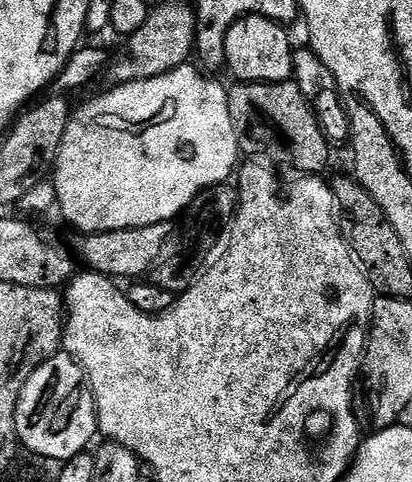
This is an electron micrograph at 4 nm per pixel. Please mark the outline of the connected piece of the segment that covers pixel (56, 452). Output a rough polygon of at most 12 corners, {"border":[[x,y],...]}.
{"border":[[51,355],[24,382],[16,436],[71,461],[97,435],[83,369]]}

